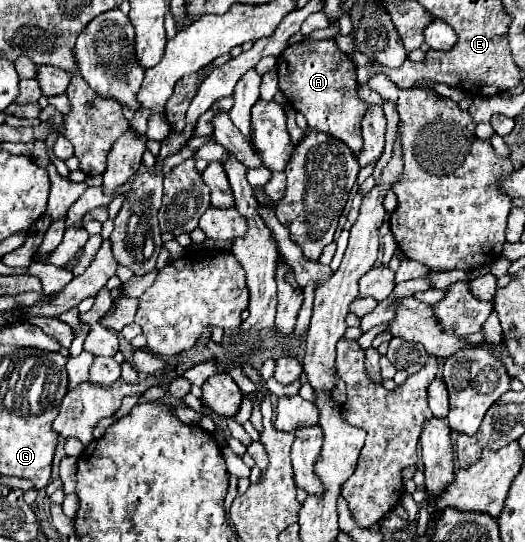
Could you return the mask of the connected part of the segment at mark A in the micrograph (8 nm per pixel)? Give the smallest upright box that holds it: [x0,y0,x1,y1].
[277,39,369,157]

